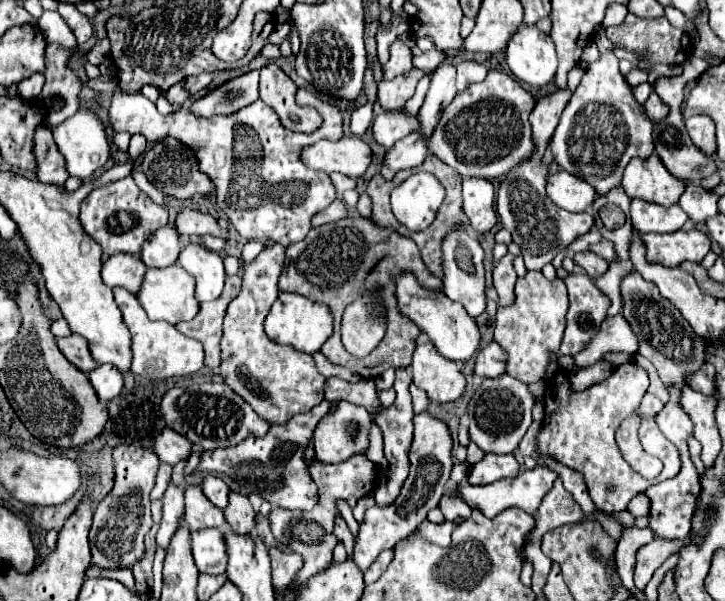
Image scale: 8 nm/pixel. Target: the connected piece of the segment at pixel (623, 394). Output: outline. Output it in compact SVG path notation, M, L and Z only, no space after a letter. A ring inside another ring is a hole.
M626 362L622 366L616 366L610 378L590 386L584 392L574 394L570 390L570 380L562 372L558 372L546 386L546 394L544 394L546 416L538 436L540 446L537 446L536 451L544 456L554 456L564 466L580 472L584 476L592 502L604 512L626 510L626 504L636 494L642 494L648 490L648 486L674 478L680 472L680 454L676 446L672 446L672 442L664 438L664 434L658 430L654 420L642 422L638 432L638 438L642 438L644 452L664 462L662 474L658 474L654 480L644 480L638 472L634 472L630 464L622 458L622 452L614 440L616 428L624 418L636 412L646 390L648 390L648 374L636 362Z

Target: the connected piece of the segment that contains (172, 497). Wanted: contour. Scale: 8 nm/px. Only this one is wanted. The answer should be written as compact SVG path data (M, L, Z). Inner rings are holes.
M170 482L162 496L162 522L160 522L160 528L156 534L158 546L168 548L170 538L174 536L182 514L184 514L184 488Z

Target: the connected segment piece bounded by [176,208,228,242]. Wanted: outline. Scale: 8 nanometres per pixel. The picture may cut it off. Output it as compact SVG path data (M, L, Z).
M184 208L184 210L178 214L176 228L178 228L180 234L186 234L186 236L212 234L212 236L224 238L224 240L228 242L228 230L222 230L210 214L202 214L202 212L192 210L192 208Z

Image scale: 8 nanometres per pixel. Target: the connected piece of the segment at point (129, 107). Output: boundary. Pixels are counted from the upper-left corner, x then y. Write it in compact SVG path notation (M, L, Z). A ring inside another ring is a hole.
M304 86L298 88L296 102L302 106L312 106L322 114L324 124L318 132L298 134L286 130L280 124L276 112L262 100L256 100L244 110L228 116L200 118L188 110L188 104L184 104L180 112L162 116L156 110L156 104L146 96L116 92L108 116L114 134L142 134L152 144L168 136L180 140L194 152L198 168L212 180L216 190L216 206L226 214L242 238L264 238L288 246L292 242L300 242L312 228L312 216L336 200L336 190L330 176L326 172L314 172L304 166L300 158L302 148L322 138L336 140L336 136L344 136L344 116L338 106L320 100Z

